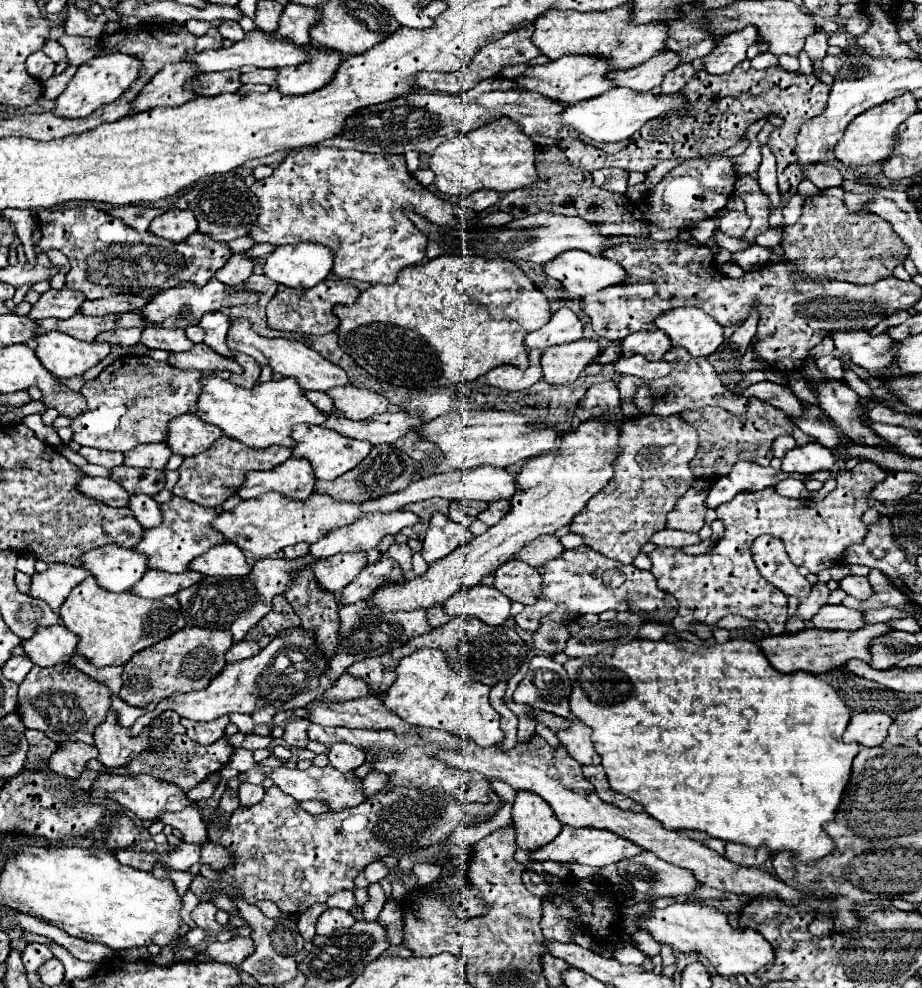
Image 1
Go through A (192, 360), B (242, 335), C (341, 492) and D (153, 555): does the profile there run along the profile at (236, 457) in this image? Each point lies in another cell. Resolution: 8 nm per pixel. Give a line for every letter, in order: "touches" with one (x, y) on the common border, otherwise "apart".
A: apart
B: apart
C: apart
D: touches (194, 501)

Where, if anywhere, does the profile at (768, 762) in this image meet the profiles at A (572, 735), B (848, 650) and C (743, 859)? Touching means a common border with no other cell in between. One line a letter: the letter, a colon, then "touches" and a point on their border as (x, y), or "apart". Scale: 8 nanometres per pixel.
A: touches (591, 739)
B: touches (780, 671)
C: touches (751, 847)

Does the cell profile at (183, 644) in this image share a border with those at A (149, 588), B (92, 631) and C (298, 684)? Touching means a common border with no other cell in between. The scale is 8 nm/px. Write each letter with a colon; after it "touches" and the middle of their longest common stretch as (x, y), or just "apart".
A: apart
B: touches (152, 645)
C: touches (198, 688)

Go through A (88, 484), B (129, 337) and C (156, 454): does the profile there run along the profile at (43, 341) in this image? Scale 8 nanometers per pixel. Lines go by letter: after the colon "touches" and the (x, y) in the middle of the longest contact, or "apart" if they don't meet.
A: apart
B: touches (103, 341)
C: apart

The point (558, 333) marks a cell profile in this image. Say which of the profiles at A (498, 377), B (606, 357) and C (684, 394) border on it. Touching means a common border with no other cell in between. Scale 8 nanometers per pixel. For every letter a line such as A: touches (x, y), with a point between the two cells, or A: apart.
A: touches (536, 348)
B: apart
C: apart

